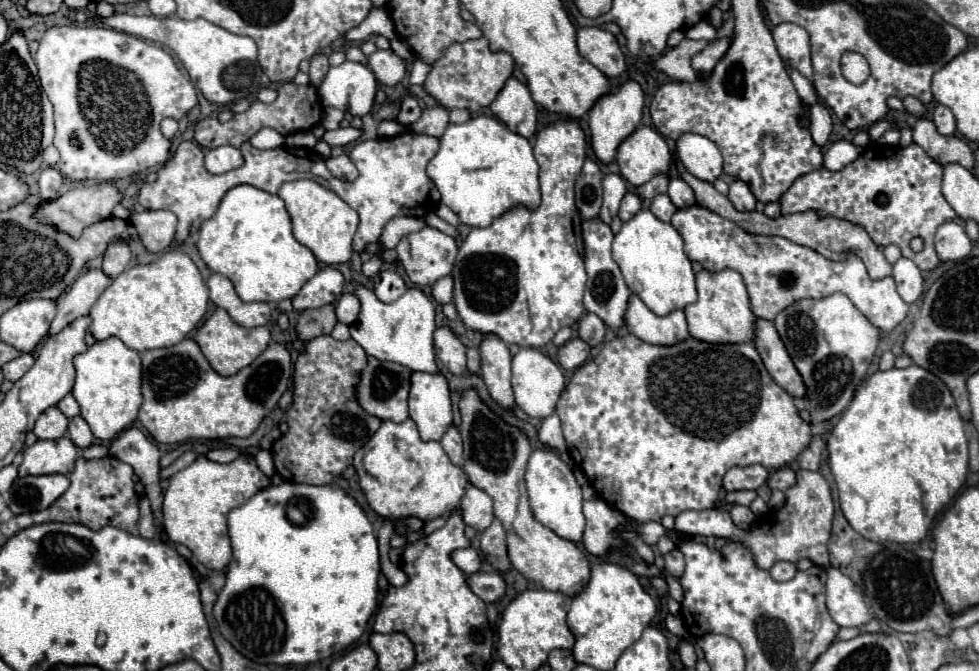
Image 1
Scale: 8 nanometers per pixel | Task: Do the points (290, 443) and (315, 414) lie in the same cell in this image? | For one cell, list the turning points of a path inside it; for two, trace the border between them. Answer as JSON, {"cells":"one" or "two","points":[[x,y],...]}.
{"cells":"one","points":[[290,439],[307,421]]}

